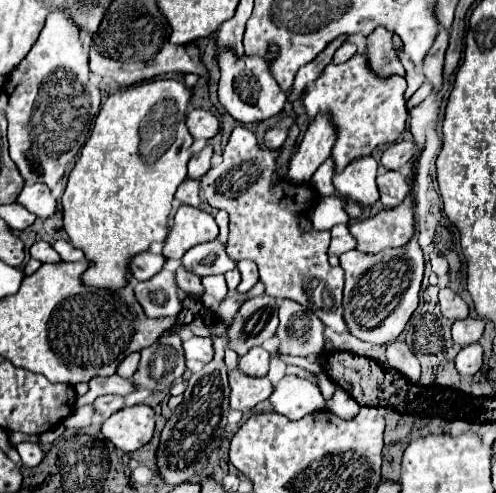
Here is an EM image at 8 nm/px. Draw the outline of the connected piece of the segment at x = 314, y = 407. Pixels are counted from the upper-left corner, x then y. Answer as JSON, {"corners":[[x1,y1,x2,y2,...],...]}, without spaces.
{"corners":[[286,375,270,395,274,409,288,419,302,419,304,415,320,411,326,401,316,385,296,375]]}

